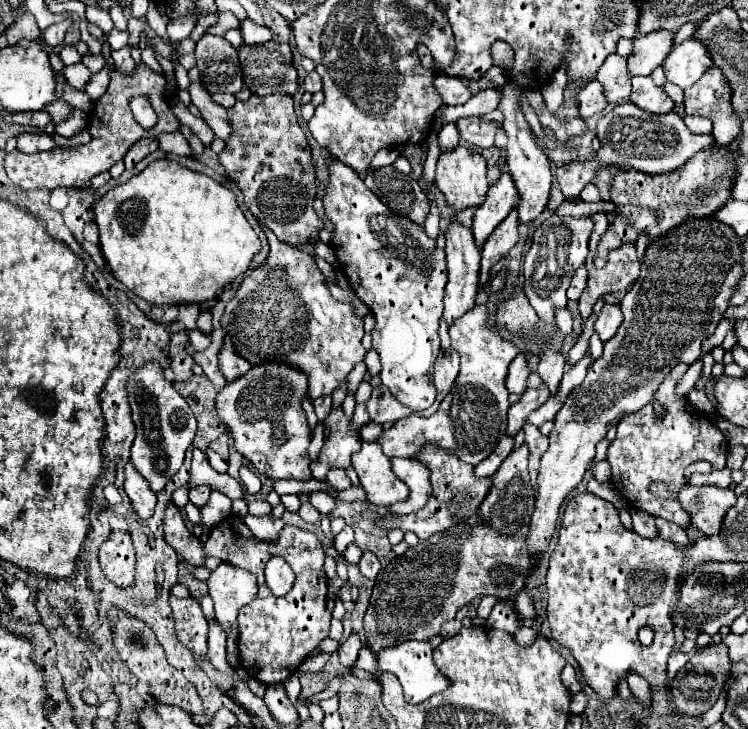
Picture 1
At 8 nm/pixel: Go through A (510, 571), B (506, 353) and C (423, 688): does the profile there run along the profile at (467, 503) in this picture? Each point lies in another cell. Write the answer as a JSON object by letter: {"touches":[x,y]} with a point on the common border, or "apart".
{"A":{"touches":[464,519]},"B":{"touches":[446,450]},"C":"apart"}

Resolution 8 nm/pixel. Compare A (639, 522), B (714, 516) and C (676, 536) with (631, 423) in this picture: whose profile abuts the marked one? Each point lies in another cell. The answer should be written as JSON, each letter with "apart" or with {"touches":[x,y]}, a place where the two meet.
{"A":{"touches":[642,510]},"B":{"touches":[684,510]},"C":{"touches":[670,522]}}

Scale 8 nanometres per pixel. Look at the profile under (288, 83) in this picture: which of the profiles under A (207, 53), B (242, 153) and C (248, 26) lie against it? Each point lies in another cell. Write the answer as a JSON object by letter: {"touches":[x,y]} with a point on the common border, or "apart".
{"A":{"touches":[241,68]},"B":{"touches":[272,93]},"C":{"touches":[258,43]}}

